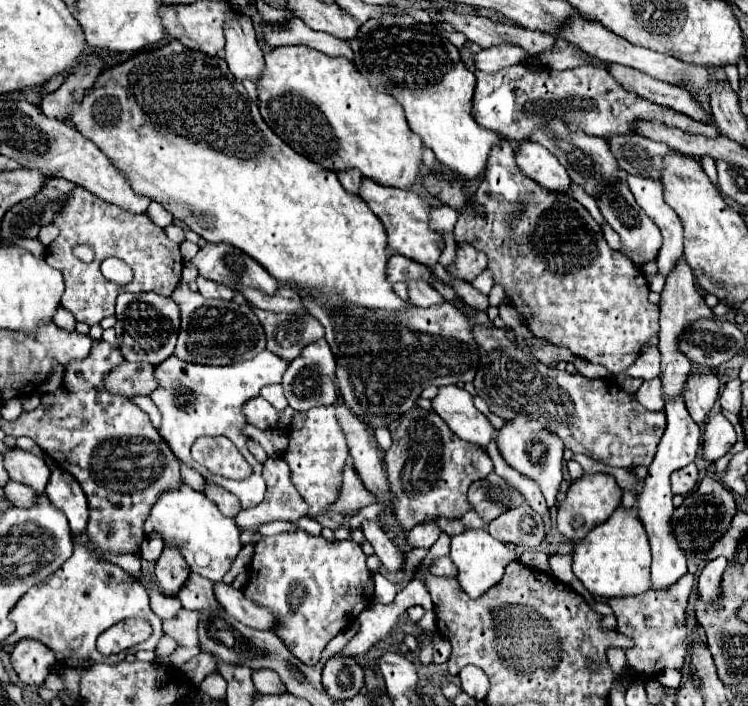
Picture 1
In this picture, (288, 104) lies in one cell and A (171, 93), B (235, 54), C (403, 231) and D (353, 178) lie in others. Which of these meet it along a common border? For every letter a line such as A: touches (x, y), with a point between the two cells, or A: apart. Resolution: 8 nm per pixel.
A: touches (289, 145)
B: touches (263, 69)
C: touches (384, 184)
D: touches (352, 168)

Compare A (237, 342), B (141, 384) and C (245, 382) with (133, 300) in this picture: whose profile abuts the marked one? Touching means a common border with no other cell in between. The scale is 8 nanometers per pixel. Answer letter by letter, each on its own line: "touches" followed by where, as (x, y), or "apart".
A: touches (180, 322)
B: touches (140, 361)
C: touches (164, 360)

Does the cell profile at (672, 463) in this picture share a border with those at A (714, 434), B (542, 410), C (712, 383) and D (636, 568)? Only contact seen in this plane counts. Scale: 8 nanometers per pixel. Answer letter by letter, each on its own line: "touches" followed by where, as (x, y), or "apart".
A: touches (701, 437)
B: touches (660, 439)
C: touches (688, 411)
D: touches (648, 543)

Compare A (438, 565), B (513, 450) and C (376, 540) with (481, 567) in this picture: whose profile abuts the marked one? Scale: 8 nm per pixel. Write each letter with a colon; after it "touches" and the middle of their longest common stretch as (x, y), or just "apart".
A: touches (454, 565)
B: apart
C: apart

